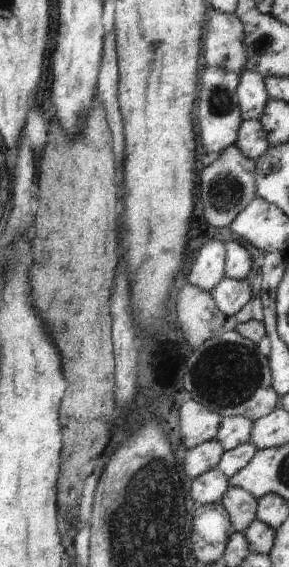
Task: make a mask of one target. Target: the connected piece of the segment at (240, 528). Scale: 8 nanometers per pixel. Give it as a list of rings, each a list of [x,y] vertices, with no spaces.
[[[229,486],[221,497],[220,503],[229,513],[234,531],[242,533],[249,528],[249,524],[257,519],[257,499],[243,488]]]

